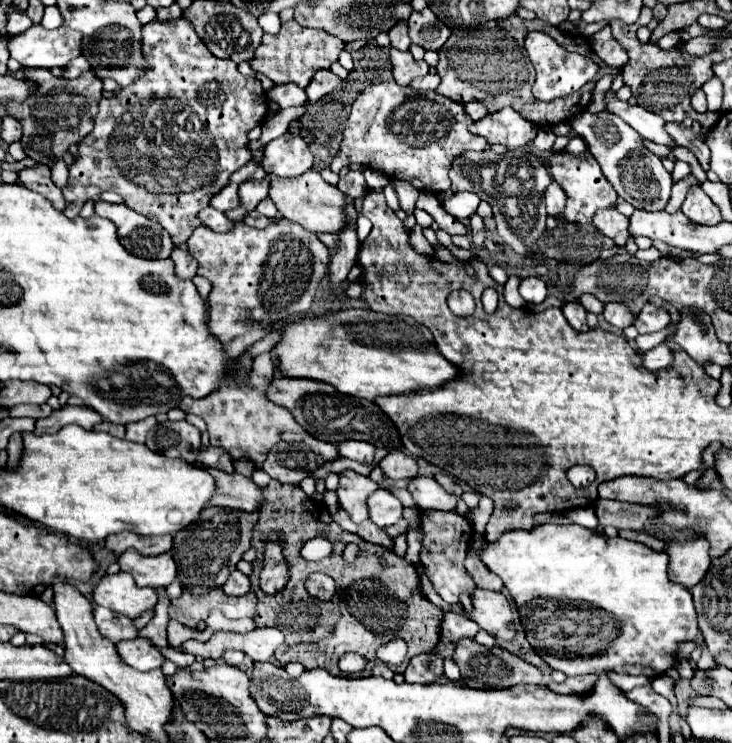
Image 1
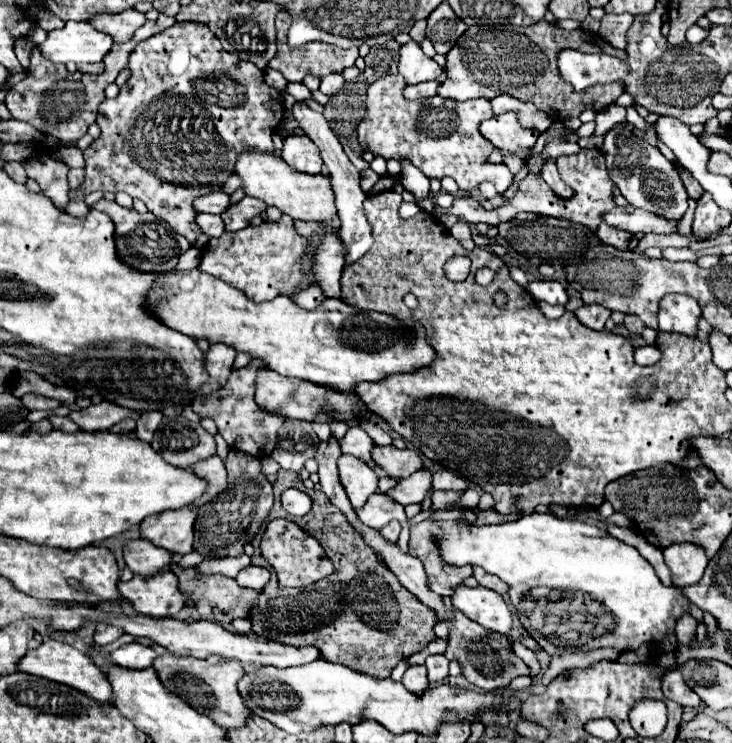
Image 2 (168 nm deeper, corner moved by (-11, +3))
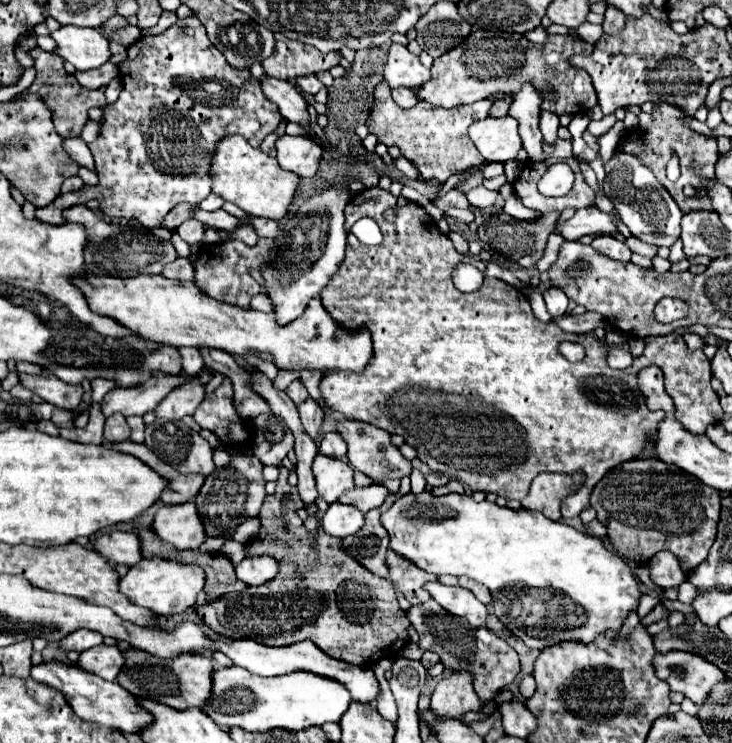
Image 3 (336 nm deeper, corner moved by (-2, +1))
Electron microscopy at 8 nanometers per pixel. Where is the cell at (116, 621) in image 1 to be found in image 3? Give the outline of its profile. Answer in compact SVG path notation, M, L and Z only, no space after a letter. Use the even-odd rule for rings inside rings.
M77 629L71 635L67 635L67 639L61 641L61 647L81 653L81 651L87 651L87 649L101 645L101 643L103 643L101 633L95 633L95 631L89 631L89 629Z

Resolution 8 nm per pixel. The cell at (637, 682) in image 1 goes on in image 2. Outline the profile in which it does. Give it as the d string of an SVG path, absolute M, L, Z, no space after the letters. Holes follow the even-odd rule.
M674 669L672 673L666 674L661 681L661 690L668 699L680 703L680 705L688 705L688 707L698 707L700 705L700 697L684 683L680 669Z

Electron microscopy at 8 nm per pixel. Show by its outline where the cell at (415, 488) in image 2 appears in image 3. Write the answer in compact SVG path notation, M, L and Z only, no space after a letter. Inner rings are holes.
M369 485L369 487L357 487L353 491L347 491L343 495L343 499L339 499L339 501L355 505L363 513L367 513L373 507L381 507L389 495L393 495L393 493L385 485Z

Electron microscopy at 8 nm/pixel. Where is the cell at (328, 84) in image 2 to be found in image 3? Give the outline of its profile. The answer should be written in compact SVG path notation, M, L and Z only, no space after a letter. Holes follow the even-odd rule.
M309 75L309 77L303 77L303 79L297 79L297 85L299 85L303 91L311 93L311 95L315 95L315 93L319 93L319 91L323 89L323 85L319 83L319 79L317 79L315 75Z

